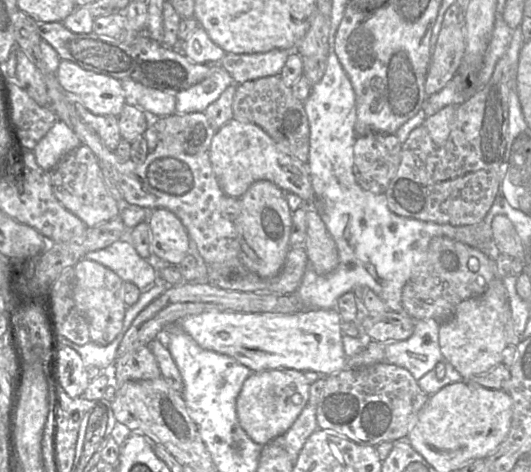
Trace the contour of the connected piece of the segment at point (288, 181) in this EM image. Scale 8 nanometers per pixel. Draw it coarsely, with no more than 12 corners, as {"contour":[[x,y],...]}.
{"contour":[[232,118],[208,154],[218,184],[240,198],[268,180],[315,199],[307,164],[256,124]]}

